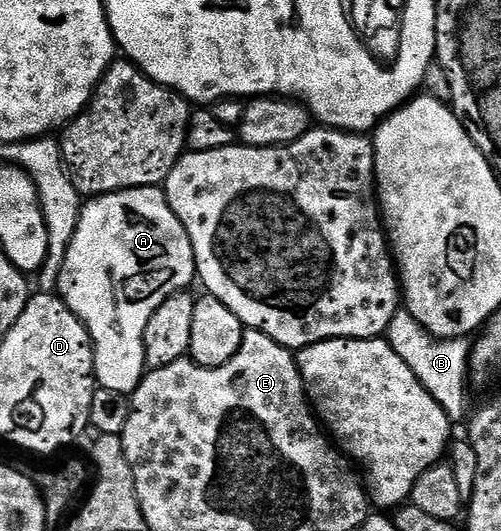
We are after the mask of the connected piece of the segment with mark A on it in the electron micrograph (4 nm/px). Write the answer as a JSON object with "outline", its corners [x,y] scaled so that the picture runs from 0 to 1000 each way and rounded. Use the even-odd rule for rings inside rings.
{"outline":[[[321,350],[311,352],[273,352],[271,356],[255,356],[253,360],[234,360],[222,367],[198,367],[194,371],[182,373],[178,380],[170,384],[164,392],[164,405],[156,412],[156,422],[152,424],[152,439],[144,446],[144,454],[136,461],[136,476],[128,484],[128,499],[120,507],[120,529],[116,531],[114,554],[122,557],[128,565],[132,578],[140,584],[152,599],[158,601],[162,608],[172,616],[174,623],[180,625],[180,644],[188,648],[188,712],[192,716],[196,729],[206,729],[208,733],[232,733],[240,740],[250,744],[259,744],[275,727],[283,721],[283,708],[291,704],[295,693],[291,687],[291,621],[295,612],[303,605],[303,597],[311,589],[311,582],[319,582],[319,574],[327,567],[335,567],[335,559],[343,559],[355,548],[373,546],[381,537],[379,531],[389,531],[391,525],[391,505],[387,501],[387,463],[383,454],[375,446],[375,439],[367,431],[367,424],[359,416],[359,409],[351,409],[351,401],[333,386],[331,382],[331,363]]]}

